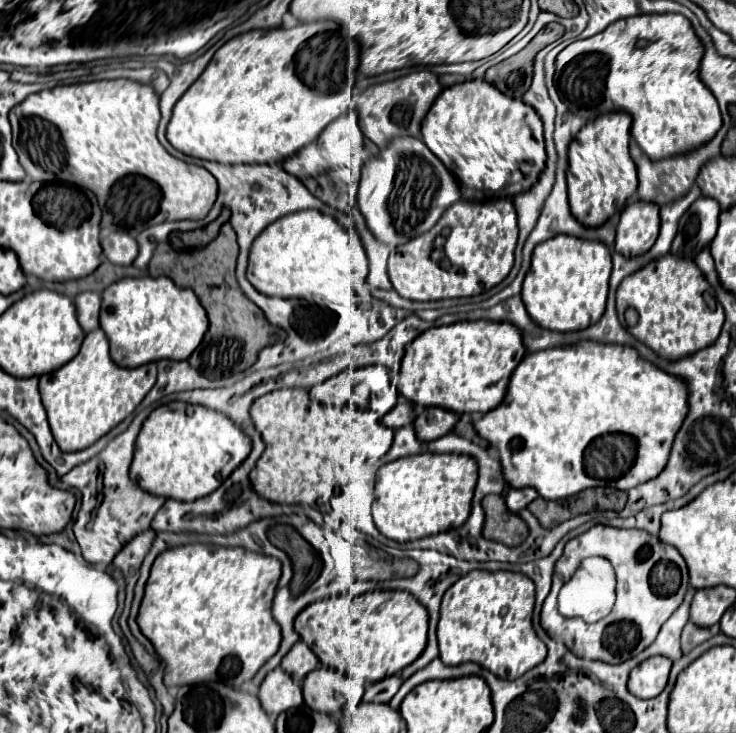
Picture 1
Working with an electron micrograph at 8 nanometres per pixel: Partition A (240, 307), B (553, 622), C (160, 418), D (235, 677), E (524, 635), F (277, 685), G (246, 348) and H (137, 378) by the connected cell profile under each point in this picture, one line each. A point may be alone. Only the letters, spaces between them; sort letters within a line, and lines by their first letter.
A G
B
C
D
E
F
H

